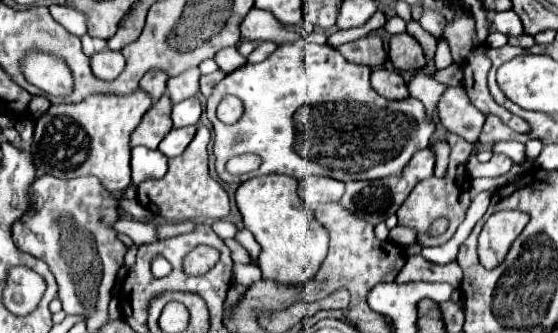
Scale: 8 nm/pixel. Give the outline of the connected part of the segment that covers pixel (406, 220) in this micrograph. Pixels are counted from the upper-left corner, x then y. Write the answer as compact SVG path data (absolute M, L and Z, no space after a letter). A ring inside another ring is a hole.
M446 132L446 142L452 148L450 164L448 164L446 174L442 178L430 176L426 180L420 180L414 186L414 190L410 192L410 196L404 200L404 204L396 212L400 226L408 226L408 228L414 228L416 230L416 242L420 246L438 246L440 244L440 238L452 238L452 234L456 232L458 224L464 220L466 210L470 206L470 196L468 196L470 176L468 176L468 170L466 170L466 162L468 162L468 156L472 152L472 146L468 146L468 142L464 142L464 138L460 138L458 134L452 134L452 132ZM440 216L448 218L450 220L450 226L448 226L448 230L442 236L432 238L428 234L428 228L434 222L434 218L440 218Z

